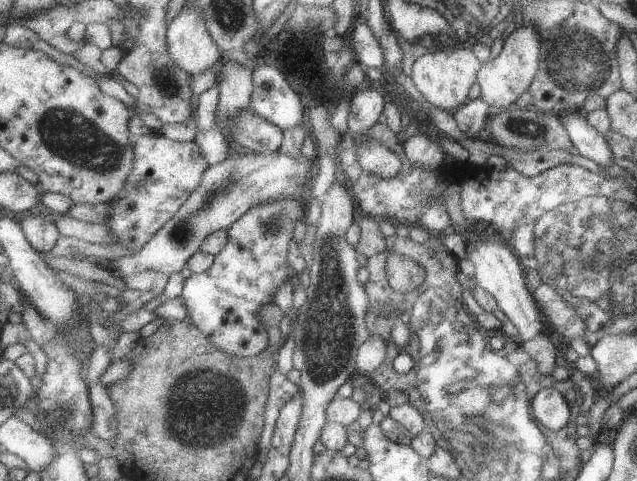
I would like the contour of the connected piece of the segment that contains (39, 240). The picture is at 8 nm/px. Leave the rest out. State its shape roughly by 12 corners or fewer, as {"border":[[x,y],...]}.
{"border":[[46,216],[22,222],[30,242],[41,252],[54,250],[63,234]]}

